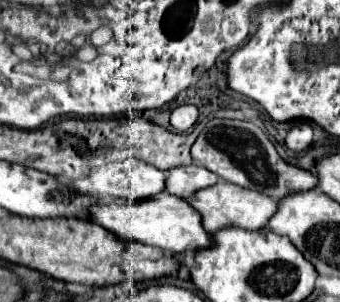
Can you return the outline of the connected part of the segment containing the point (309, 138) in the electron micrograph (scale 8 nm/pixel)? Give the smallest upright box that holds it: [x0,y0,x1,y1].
[285,123,313,153]

